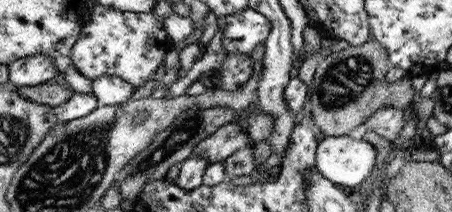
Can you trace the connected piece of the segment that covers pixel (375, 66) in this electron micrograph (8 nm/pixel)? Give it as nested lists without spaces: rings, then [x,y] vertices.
[[[371,39],[360,46],[348,45],[346,49],[322,58],[312,84],[307,87],[316,129],[327,137],[344,136],[362,126],[380,107],[404,110],[411,106],[416,96],[412,81],[408,78],[396,82],[387,81],[390,69],[388,60],[389,50],[385,45]]]

